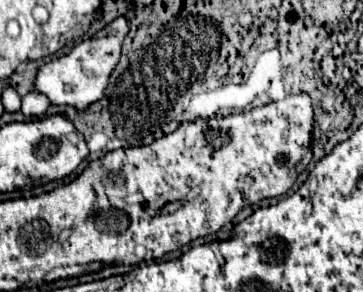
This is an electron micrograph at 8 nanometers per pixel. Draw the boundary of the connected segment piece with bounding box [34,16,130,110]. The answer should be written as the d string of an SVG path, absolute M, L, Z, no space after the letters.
M118 16L108 26L98 30L90 40L84 40L78 46L74 46L72 52L40 66L36 72L34 88L38 92L42 92L44 96L48 96L48 100L52 104L74 106L76 110L84 110L86 106L98 102L100 96L104 96L108 78L120 60L120 46L122 46L122 40L126 38L128 30L130 30L128 20Z

